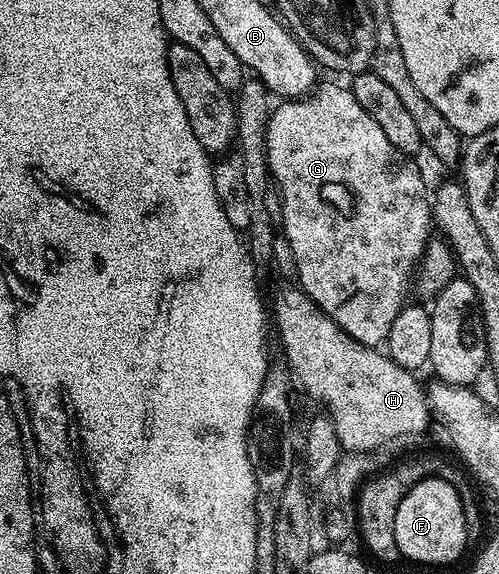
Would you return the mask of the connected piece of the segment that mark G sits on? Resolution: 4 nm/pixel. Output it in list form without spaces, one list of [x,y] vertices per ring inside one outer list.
[[[319,84],[317,88],[306,94],[301,99],[286,99],[281,102],[282,106],[275,108],[270,115],[270,121],[266,125],[266,167],[269,176],[272,178],[272,185],[276,192],[280,195],[282,200],[282,216],[280,218],[280,224],[282,224],[281,232],[288,239],[288,243],[292,247],[294,252],[294,258],[296,259],[296,267],[298,268],[298,276],[296,278],[297,284],[314,300],[318,306],[326,312],[327,315],[344,330],[353,341],[360,342],[361,345],[367,347],[378,347],[383,344],[388,335],[388,331],[392,327],[392,319],[396,319],[396,315],[404,307],[404,302],[407,300],[406,288],[410,285],[410,276],[415,276],[416,270],[419,268],[419,264],[423,258],[423,253],[426,250],[427,242],[432,237],[432,201],[428,196],[428,189],[426,193],[426,181],[422,178],[422,173],[413,165],[411,158],[405,153],[401,153],[396,147],[392,147],[392,142],[384,136],[384,131],[376,123],[376,119],[372,119],[372,115],[368,115],[368,111],[364,111],[364,107],[360,107],[360,103],[356,103],[356,95],[345,84],[343,85],[322,85]]]

